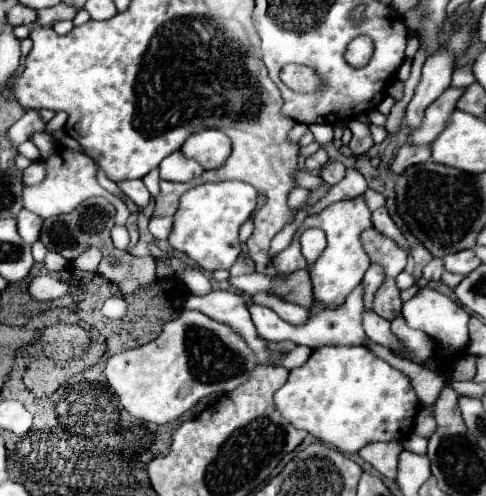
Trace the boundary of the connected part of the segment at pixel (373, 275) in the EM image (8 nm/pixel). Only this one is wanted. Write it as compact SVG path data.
M371 264L371 266L367 268L363 280L365 280L365 306L371 308L377 290L379 290L381 284L385 282L385 270L383 270L379 264Z

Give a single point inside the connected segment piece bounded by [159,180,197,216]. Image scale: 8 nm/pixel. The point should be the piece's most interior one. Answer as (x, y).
(170, 193)

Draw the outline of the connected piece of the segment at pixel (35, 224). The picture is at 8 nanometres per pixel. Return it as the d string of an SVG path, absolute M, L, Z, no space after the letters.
M21 210L19 216L17 216L17 230L19 230L19 236L21 236L25 242L33 244L33 242L39 238L41 222L43 222L43 220L41 220L39 216L35 216L33 212Z

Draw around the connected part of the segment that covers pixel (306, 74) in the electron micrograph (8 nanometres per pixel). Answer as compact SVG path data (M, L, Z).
M297 64L283 66L281 80L295 92L313 92L319 88L319 76L307 66L297 66Z

